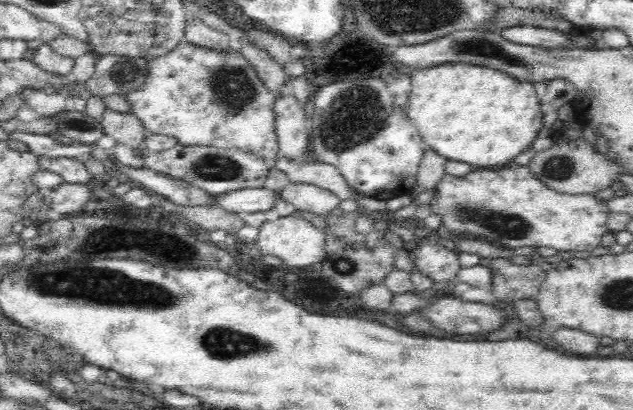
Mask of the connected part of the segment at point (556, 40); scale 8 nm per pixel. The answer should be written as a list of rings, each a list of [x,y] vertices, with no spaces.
[[[514,26],[500,32],[501,36],[510,43],[523,46],[540,46],[555,48],[558,46],[572,46],[566,40],[568,34],[558,33],[534,26]]]

